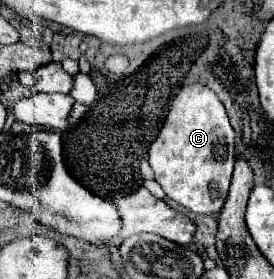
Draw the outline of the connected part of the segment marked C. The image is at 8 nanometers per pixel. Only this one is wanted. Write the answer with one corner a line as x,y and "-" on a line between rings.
184,86
170,104
160,134
148,150
148,162
168,198
196,214
220,212
236,162
234,130
218,96
202,86

